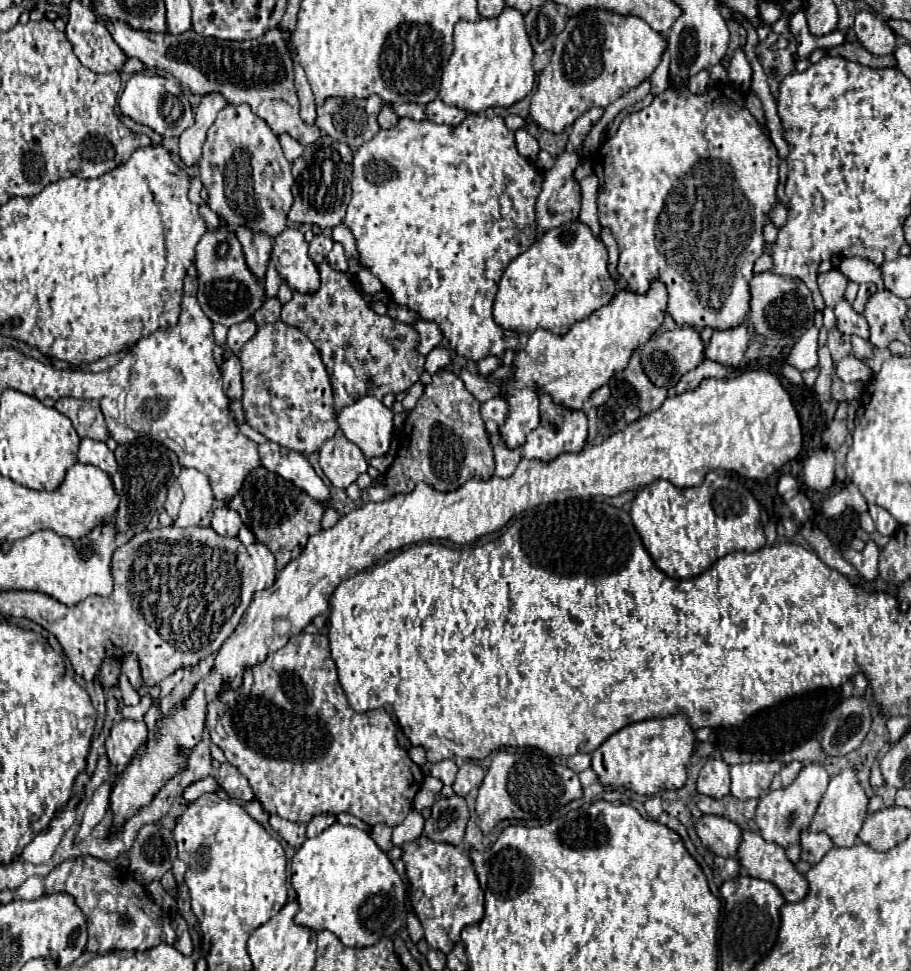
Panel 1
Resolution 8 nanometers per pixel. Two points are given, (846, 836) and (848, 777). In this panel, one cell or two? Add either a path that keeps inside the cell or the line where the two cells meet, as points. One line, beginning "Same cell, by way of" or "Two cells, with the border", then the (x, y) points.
Same cell, by way of (846, 801)

